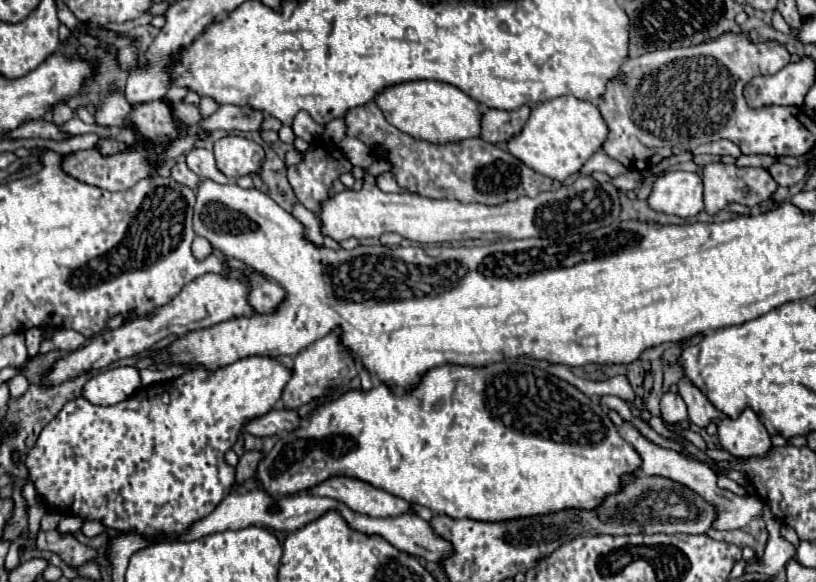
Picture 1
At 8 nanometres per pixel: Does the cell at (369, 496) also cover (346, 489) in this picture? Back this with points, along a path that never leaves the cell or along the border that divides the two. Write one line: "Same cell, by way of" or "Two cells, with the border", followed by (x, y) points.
Same cell, by way of (357, 492)

